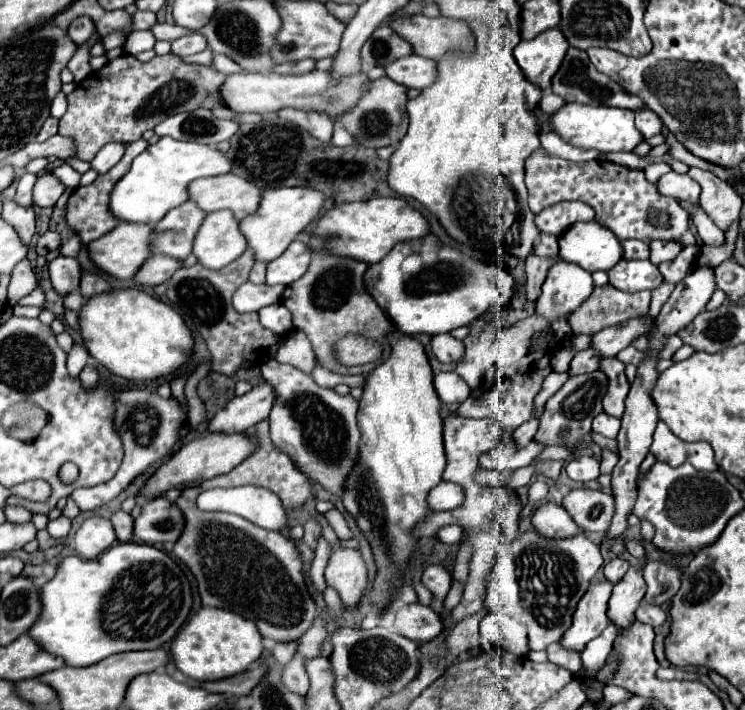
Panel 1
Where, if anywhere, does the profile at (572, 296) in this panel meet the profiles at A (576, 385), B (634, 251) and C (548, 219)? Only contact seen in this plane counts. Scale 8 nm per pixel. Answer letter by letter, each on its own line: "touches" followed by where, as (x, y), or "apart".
A: apart
B: apart
C: apart

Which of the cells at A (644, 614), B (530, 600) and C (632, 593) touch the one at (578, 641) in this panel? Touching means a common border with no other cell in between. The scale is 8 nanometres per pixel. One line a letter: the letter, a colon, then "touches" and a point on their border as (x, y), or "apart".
A: apart
B: touches (573, 612)
C: touches (608, 602)

